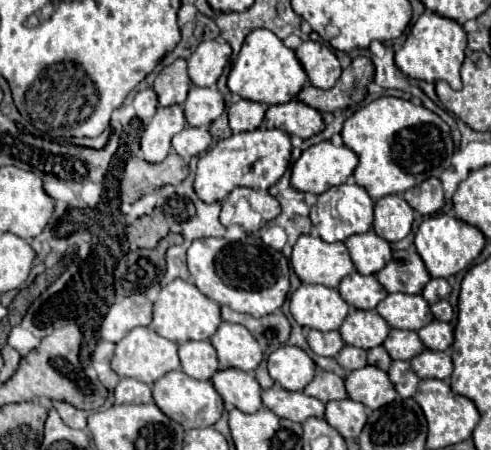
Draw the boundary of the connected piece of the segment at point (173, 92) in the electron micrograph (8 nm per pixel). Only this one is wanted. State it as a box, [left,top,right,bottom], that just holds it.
[153,60,191,106]

